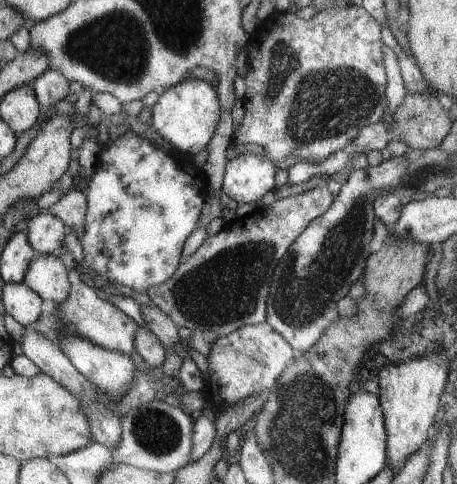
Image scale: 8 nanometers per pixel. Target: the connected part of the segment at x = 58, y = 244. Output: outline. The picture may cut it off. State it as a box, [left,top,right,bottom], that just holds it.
[27,211,69,253]

